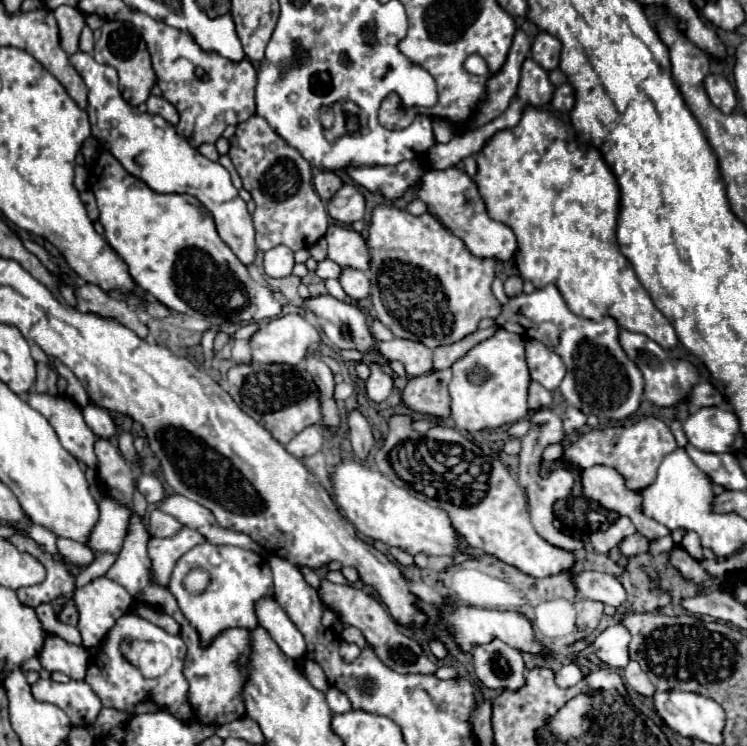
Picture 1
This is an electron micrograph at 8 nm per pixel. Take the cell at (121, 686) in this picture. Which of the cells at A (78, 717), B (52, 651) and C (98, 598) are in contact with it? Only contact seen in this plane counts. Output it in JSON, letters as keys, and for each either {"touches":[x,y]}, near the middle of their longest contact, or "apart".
{"A":{"touches":[95,692]},"B":{"touches":[86,667]},"C":{"touches":[113,625]}}

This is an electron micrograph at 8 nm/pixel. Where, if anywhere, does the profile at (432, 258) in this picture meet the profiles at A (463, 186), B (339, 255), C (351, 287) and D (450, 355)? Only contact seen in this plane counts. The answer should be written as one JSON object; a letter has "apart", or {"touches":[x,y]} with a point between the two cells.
{"A":{"touches":[460,239]},"B":{"touches":[370,252]},"C":{"touches":[369,282]},"D":{"touches":[456,340]}}

